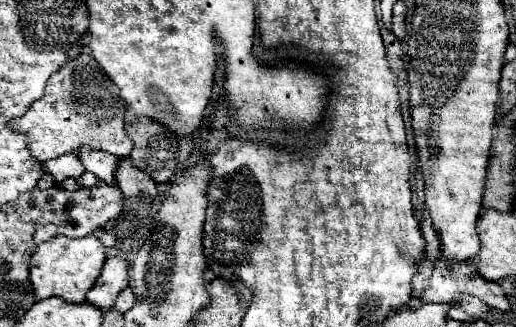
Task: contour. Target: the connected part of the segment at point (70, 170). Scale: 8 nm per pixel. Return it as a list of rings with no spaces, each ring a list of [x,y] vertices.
[[[59,156],[45,164],[45,174],[53,176],[55,182],[63,182],[65,178],[79,178],[83,172],[85,168],[75,156]]]

